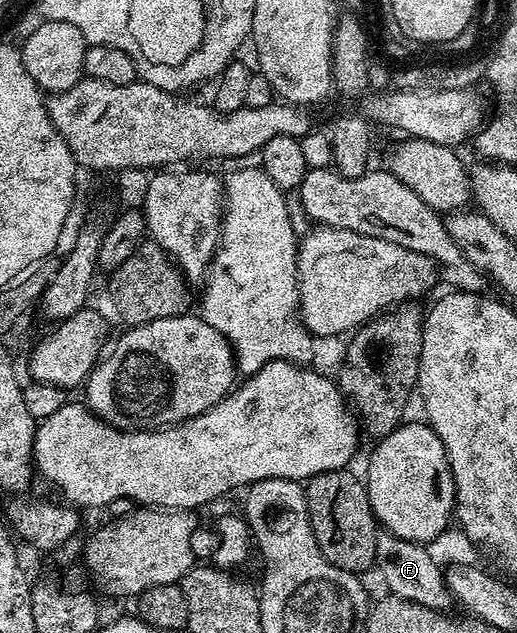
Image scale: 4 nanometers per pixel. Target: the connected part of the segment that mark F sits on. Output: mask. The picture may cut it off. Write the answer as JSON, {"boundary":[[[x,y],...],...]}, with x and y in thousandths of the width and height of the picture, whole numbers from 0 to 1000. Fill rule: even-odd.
{"boundary":[[[749,836],[737,837],[727,848],[725,900],[735,900],[735,908],[750,926],[745,927],[749,938],[801,949],[809,956],[824,956],[824,962],[872,967],[878,948],[870,930],[859,923],[859,902],[843,891],[841,880],[828,869],[818,858],[779,852]]]}

